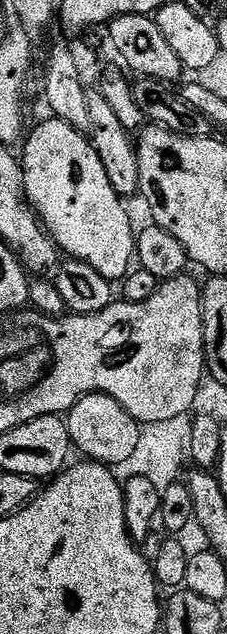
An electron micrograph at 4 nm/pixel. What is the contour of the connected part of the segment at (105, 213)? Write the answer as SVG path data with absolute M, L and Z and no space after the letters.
M47 117L47 120L28 132L24 145L19 160L24 175L26 201L58 248L64 254L66 252L68 258L87 263L110 281L125 279L136 256L135 228L133 229L131 217L124 207L126 204L108 182L107 171L88 136L63 120Z

